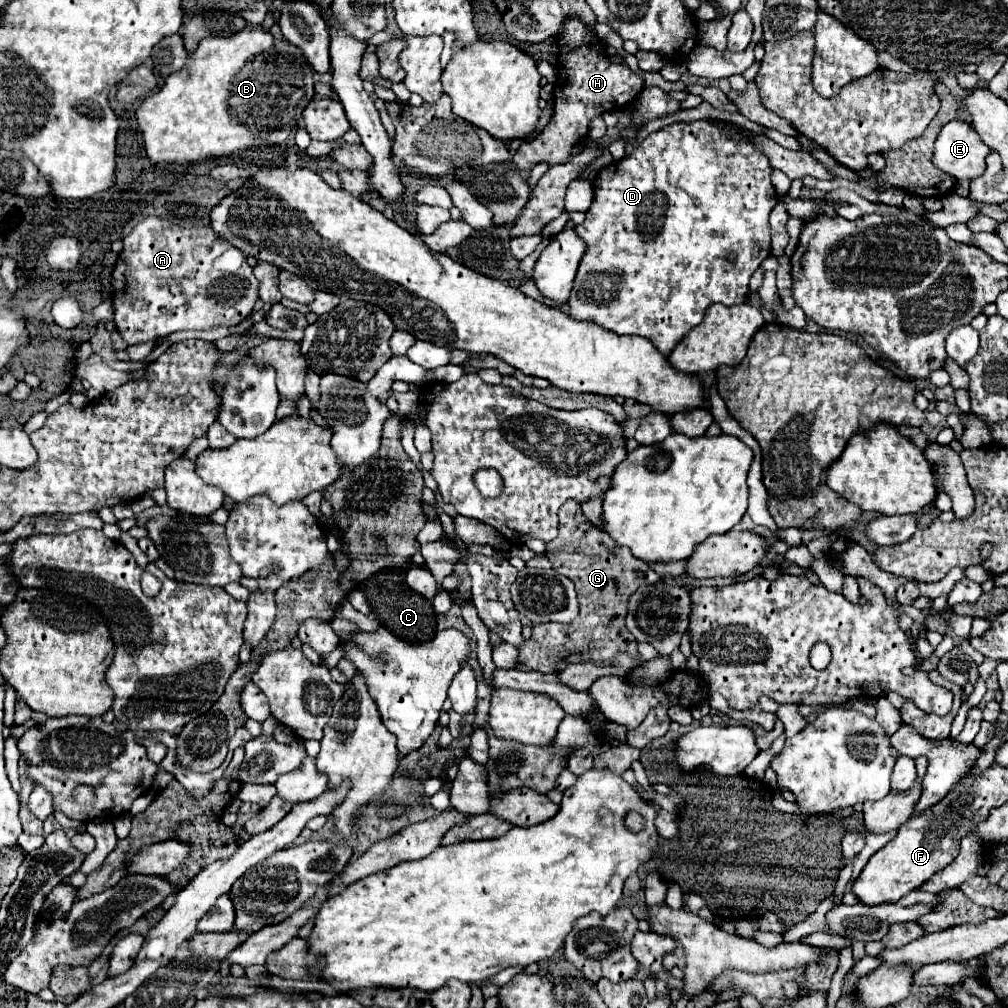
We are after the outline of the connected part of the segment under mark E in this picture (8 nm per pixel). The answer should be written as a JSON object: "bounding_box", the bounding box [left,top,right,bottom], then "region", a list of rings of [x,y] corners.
{"bounding_box":[933,120,989,182],"region":[[[951,120],[939,132],[935,142],[933,164],[953,176],[957,182],[979,178],[985,172],[985,158],[989,146],[981,142],[973,126],[963,120]]]}

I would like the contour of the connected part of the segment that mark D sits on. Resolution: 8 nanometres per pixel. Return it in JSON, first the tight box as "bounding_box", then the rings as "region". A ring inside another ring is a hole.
{"bounding_box":[569,120,777,356],"region":[[[695,120],[695,122],[675,122],[671,126],[665,126],[653,134],[649,134],[635,150],[631,156],[625,156],[619,162],[613,162],[605,166],[597,178],[593,180],[593,204],[587,210],[587,218],[583,224],[575,226],[573,230],[577,236],[587,244],[587,250],[579,262],[579,270],[575,276],[575,284],[571,290],[569,298],[569,316],[573,320],[589,320],[595,322],[619,336],[643,336],[653,342],[653,346],[663,354],[669,356],[671,350],[681,342],[687,332],[697,326],[703,320],[705,310],[715,304],[743,304],[747,300],[749,292],[749,278],[753,272],[761,266],[761,262],[771,256],[771,224],[769,224],[769,214],[777,202],[777,192],[771,184],[771,166],[769,160],[765,158],[763,152],[755,150],[745,138],[731,138],[725,136],[715,124],[705,122],[705,120]],[[729,254],[735,254],[735,260],[727,260]]]}

